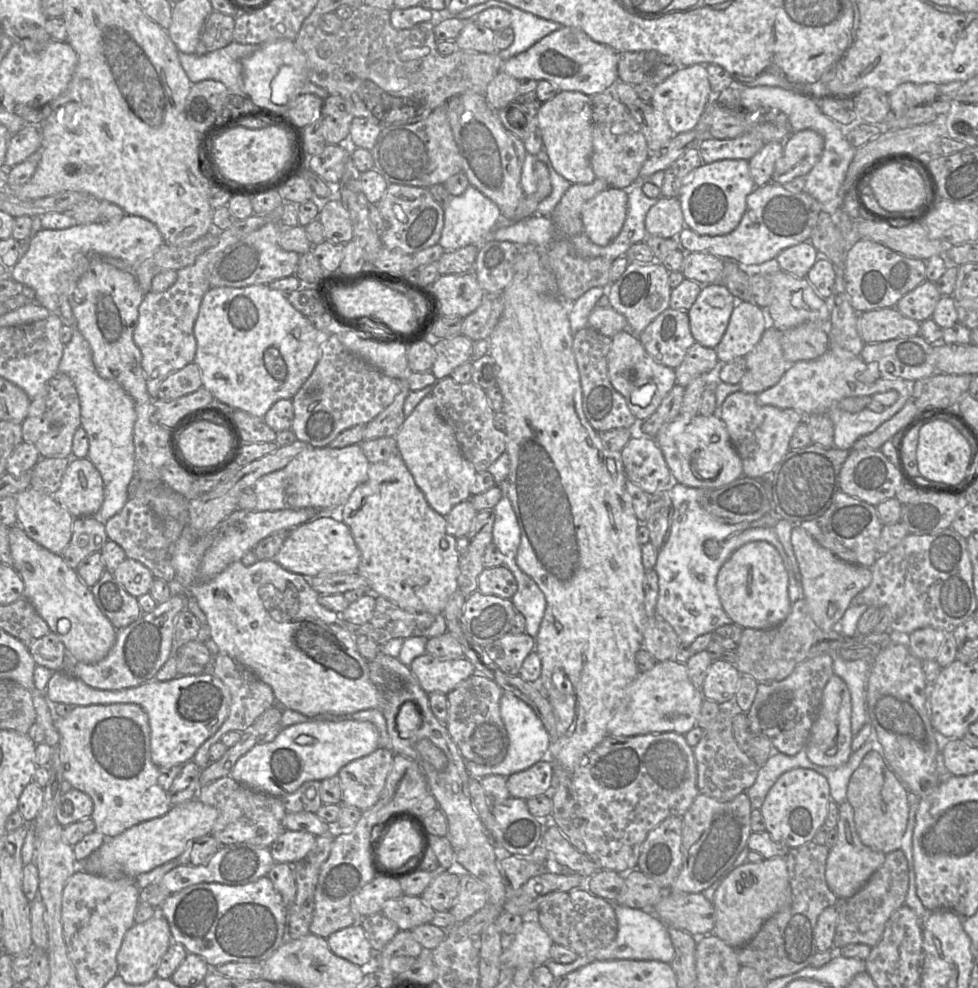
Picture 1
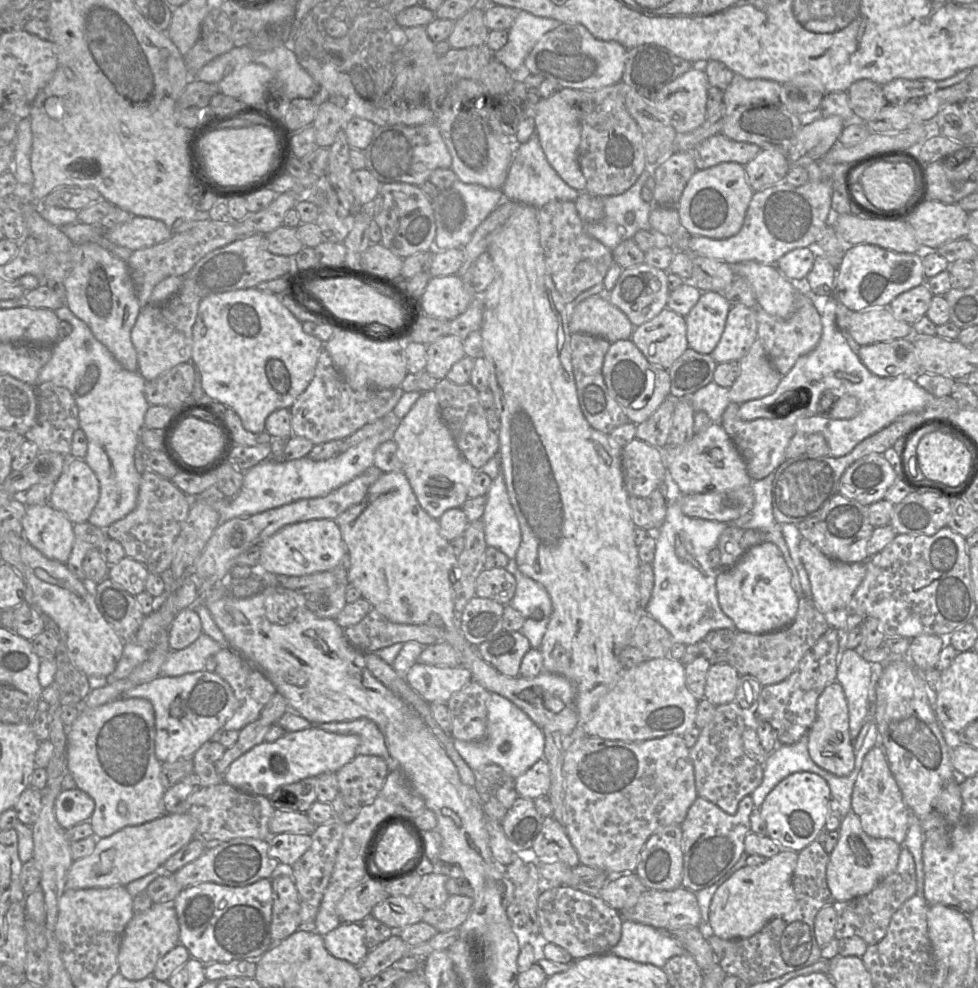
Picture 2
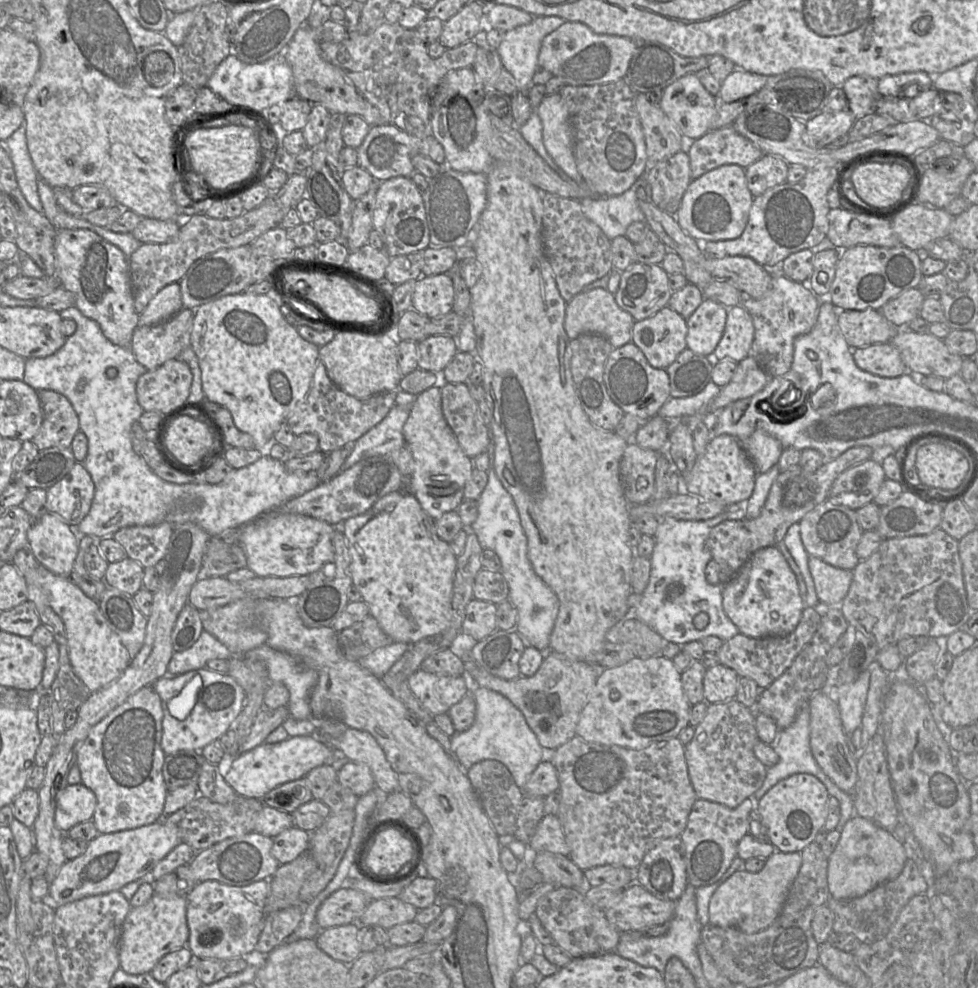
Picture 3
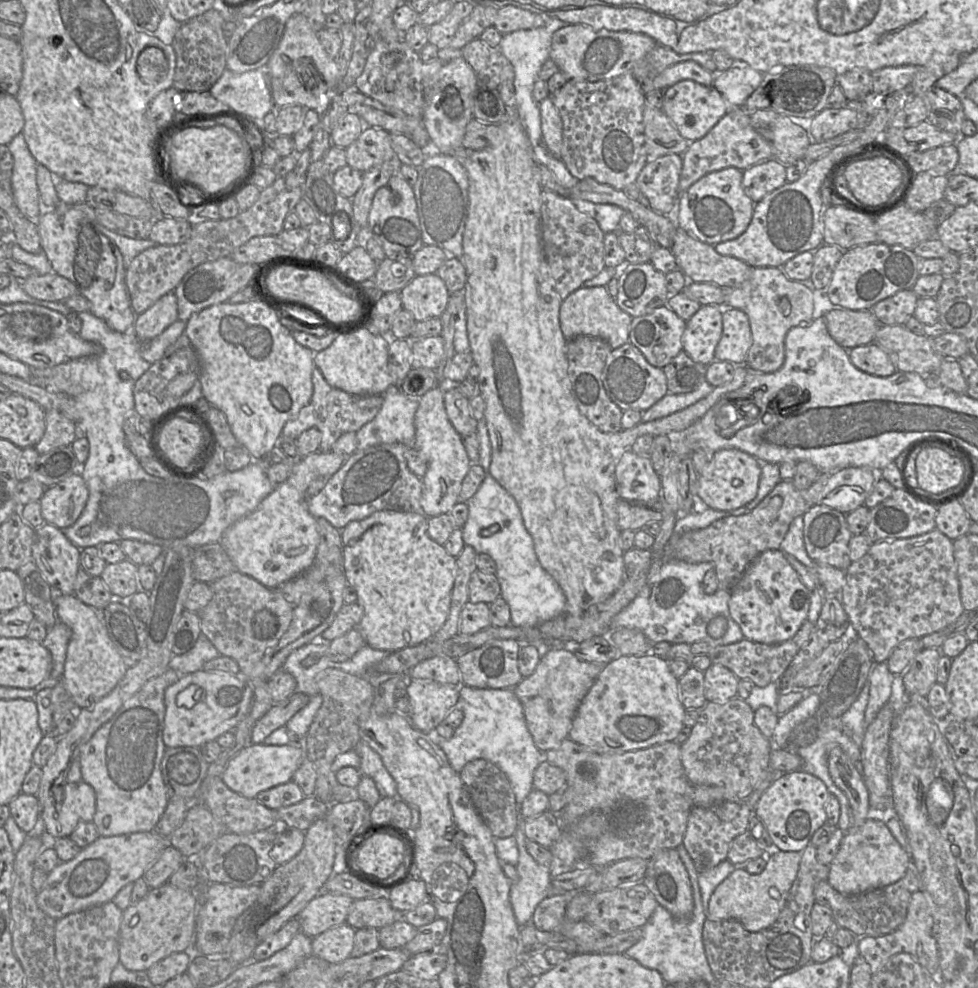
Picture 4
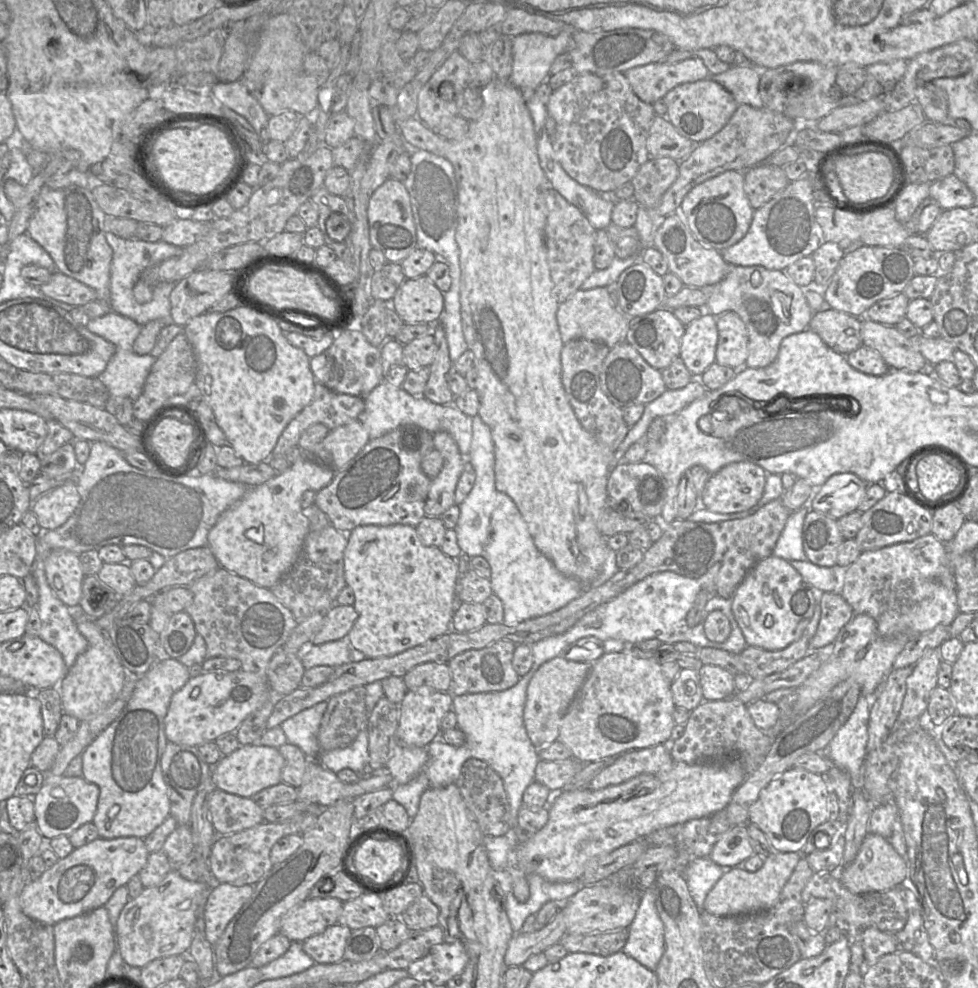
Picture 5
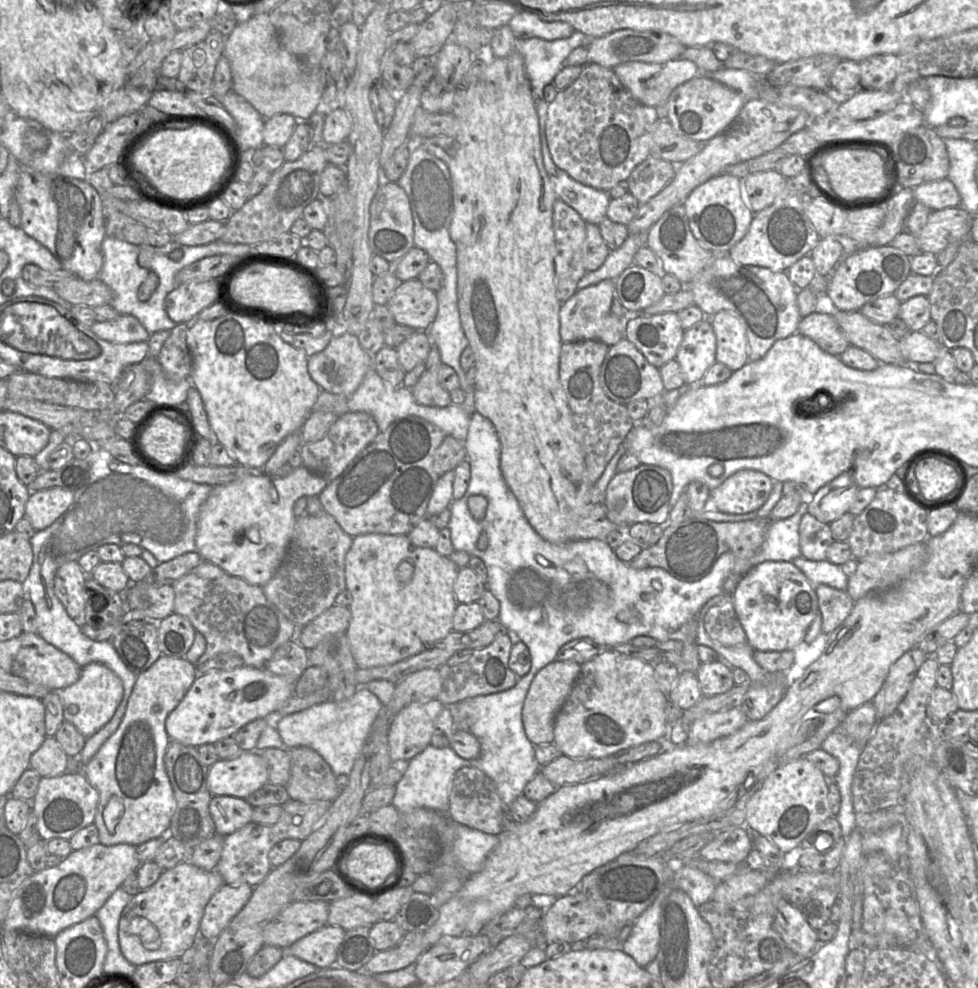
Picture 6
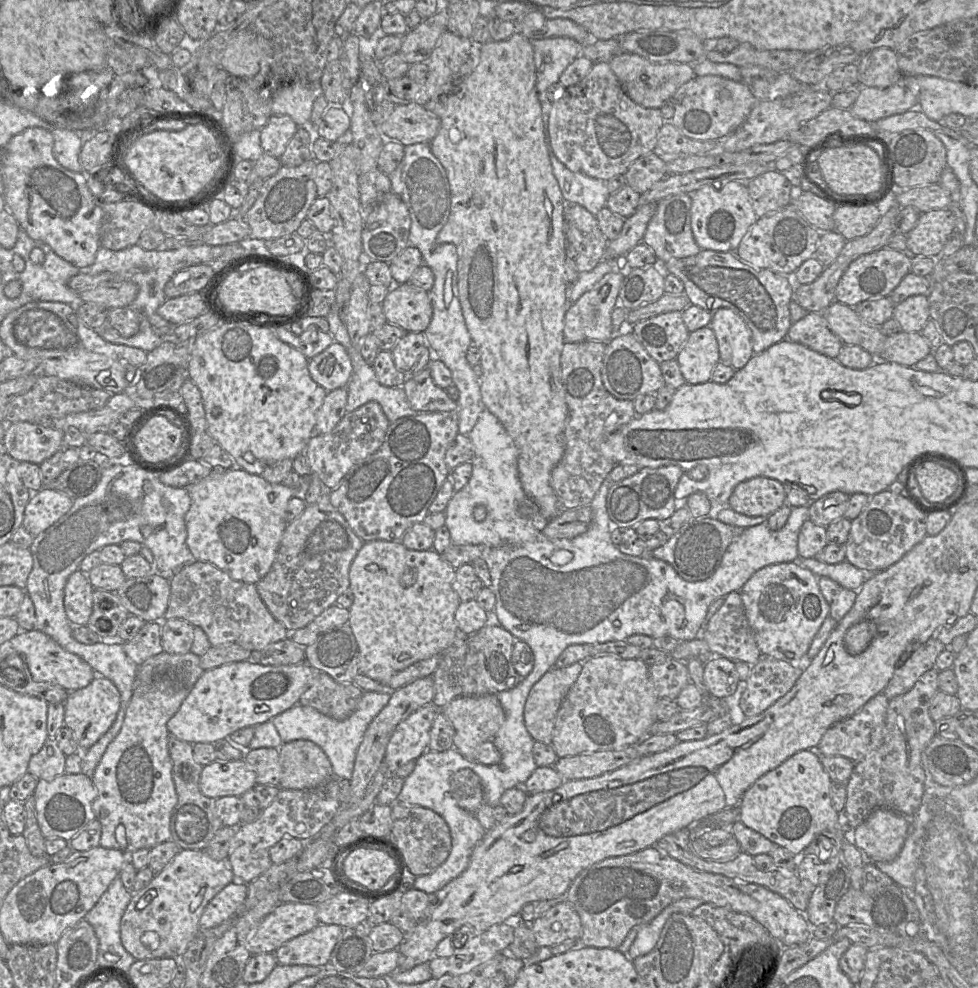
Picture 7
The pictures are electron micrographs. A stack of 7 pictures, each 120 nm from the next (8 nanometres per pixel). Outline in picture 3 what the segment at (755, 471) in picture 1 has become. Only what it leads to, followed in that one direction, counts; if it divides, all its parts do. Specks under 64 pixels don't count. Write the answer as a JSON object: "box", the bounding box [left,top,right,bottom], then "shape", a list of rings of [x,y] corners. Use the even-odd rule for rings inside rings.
{"box":[739,429,784,474],"shape":[[[756,429],[748,438],[739,442],[753,461],[758,474],[777,465],[784,449],[776,438],[762,429]]]}

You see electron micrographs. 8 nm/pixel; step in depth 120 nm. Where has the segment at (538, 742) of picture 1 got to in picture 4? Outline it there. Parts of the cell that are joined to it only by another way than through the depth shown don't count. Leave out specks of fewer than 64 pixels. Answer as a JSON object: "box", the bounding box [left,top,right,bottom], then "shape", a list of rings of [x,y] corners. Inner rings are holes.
{"box":[439,685,544,808],"shape":[[[460,685],[458,706],[464,713],[462,723],[452,737],[439,742],[451,767],[458,773],[469,761],[486,759],[507,775],[518,808],[533,789],[535,768],[544,759],[532,738],[524,718],[523,707],[513,688],[476,688]]]}

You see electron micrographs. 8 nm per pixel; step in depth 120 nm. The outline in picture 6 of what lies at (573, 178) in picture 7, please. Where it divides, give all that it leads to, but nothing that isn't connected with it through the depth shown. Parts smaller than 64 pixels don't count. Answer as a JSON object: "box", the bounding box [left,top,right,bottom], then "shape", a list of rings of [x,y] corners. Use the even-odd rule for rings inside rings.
{"box":[539,129,612,225],"shape":[[[539,129],[543,164],[558,198],[575,209],[587,222],[599,225],[607,217],[612,199],[609,191],[596,189],[571,178],[553,161],[549,152],[545,129]]]}

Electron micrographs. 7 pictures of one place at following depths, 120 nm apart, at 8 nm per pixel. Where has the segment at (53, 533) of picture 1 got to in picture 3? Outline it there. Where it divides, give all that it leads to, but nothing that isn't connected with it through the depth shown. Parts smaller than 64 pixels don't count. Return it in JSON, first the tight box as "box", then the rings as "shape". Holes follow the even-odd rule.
{"box":[27,512,79,578],"shape":[[[46,512],[27,532],[28,545],[40,565],[52,573],[70,578],[79,550],[77,526],[70,526]]]}

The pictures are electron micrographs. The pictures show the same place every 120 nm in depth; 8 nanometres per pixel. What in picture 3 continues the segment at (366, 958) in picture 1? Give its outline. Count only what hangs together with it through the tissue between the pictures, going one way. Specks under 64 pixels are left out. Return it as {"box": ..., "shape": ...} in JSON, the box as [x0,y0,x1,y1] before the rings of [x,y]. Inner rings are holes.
{"box":[315,922,362,965],"shape":[[[358,922],[321,929],[315,940],[324,953],[347,965],[350,965],[362,953]]]}

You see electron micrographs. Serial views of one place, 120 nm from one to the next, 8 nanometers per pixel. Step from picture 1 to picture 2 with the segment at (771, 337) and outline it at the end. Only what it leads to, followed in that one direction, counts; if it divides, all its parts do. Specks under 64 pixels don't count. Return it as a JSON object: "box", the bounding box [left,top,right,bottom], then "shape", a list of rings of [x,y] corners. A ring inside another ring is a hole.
{"box":[729,339,782,404],"shape":[[[758,339],[739,363],[739,375],[729,388],[730,402],[741,404],[765,397],[774,392],[781,381],[782,375],[774,368]]]}

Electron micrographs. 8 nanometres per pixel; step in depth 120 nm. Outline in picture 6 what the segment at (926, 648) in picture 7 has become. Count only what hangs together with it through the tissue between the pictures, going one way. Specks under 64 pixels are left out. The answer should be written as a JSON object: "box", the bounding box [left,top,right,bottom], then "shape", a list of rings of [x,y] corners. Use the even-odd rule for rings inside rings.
{"box":[872,647,928,721],"shape":[[[914,647],[891,665],[880,690],[872,699],[878,721],[894,712],[928,656],[922,650]]]}

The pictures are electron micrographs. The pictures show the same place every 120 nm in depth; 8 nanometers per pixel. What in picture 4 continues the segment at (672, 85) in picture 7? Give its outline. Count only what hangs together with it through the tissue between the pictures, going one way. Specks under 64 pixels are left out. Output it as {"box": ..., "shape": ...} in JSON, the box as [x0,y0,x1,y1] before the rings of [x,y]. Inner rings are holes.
{"box":[650,61,714,90],"shape":[[[683,61],[657,75],[650,84],[650,90],[665,90],[682,80],[693,80],[705,86],[712,86],[714,76],[714,73],[694,61]]]}

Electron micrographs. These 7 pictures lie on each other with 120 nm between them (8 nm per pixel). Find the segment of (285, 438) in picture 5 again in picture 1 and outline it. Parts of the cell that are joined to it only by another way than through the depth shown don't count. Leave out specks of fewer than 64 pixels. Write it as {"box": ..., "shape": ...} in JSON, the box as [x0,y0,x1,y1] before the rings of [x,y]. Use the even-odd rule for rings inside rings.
{"box":[291,333,401,447],"shape":[[[331,333],[322,347],[321,356],[307,381],[292,398],[294,419],[291,430],[297,440],[313,447],[328,447],[343,431],[356,425],[366,425],[384,411],[401,391],[401,382],[347,350],[337,333]]]}

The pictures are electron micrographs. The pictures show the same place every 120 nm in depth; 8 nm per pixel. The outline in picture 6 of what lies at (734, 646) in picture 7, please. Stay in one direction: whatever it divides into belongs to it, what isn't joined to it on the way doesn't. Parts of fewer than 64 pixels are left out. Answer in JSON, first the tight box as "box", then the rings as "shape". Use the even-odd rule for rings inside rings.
{"box":[704,594,748,646],"shape":[[[724,594],[723,600],[708,610],[704,627],[708,636],[722,645],[736,646],[748,643],[730,594]]]}

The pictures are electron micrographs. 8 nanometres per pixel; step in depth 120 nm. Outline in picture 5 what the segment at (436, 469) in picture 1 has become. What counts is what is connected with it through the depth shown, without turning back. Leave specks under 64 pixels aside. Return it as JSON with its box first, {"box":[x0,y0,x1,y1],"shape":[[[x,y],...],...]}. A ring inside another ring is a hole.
{"box":[424,432,465,517],"shape":[[[447,432],[433,434],[434,449],[439,451],[444,463],[440,473],[432,479],[424,506],[426,516],[440,517],[455,504],[455,490],[464,469],[465,456],[456,441]]]}

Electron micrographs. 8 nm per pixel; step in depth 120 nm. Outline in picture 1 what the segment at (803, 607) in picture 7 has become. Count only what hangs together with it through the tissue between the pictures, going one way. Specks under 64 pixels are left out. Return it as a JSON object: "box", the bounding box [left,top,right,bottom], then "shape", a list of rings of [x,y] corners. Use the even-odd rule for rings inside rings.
{"box":[716,541,790,629],"shape":[[[766,541],[749,542],[738,548],[720,568],[716,589],[722,607],[732,622],[742,628],[768,629],[790,613],[788,574],[777,549]]]}

